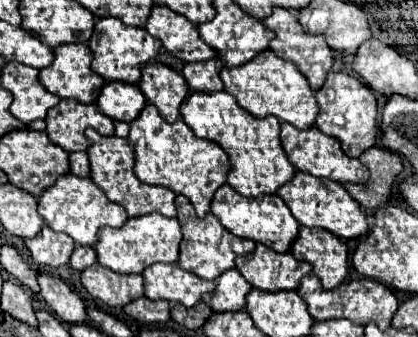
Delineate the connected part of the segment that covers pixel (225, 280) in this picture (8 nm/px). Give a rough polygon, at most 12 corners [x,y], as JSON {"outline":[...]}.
{"outline":[[229,269],[215,279],[213,311],[245,309],[253,285]]}

